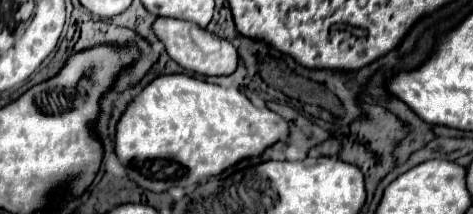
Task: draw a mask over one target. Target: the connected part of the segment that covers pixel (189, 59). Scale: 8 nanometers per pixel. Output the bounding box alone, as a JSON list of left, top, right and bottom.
[153,18,239,76]

